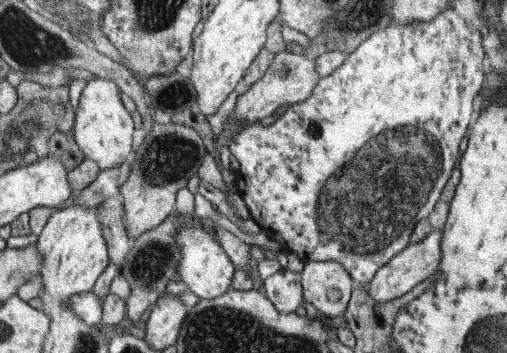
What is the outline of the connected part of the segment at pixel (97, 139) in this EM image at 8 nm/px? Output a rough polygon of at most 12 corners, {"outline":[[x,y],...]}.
{"outline":[[117,83],[81,92],[74,143],[101,171],[133,149],[133,119]]}

